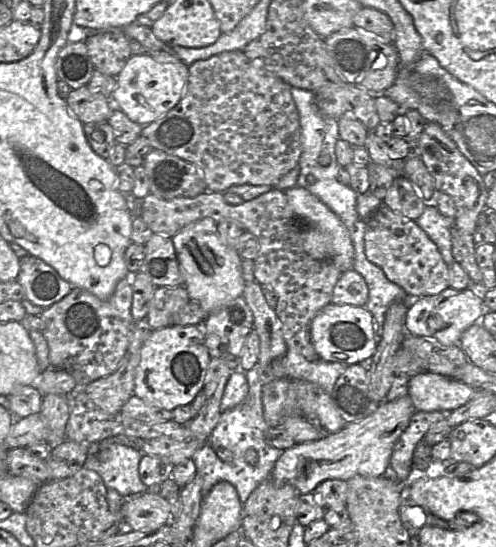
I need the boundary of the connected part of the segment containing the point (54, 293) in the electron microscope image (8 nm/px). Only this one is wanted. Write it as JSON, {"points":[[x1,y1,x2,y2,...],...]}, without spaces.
{"points":[[31,254,20,258,16,280,23,287,25,298,43,309,60,301,73,288,52,266]]}

